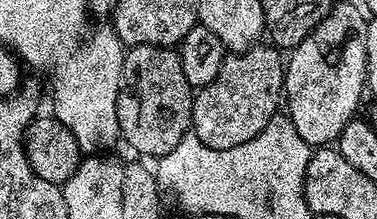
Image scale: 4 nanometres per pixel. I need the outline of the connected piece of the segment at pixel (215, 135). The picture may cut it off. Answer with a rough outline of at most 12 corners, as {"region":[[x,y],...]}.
{"region":[[268,42],[225,55],[192,98],[196,140],[250,142],[277,115],[285,57]]}

